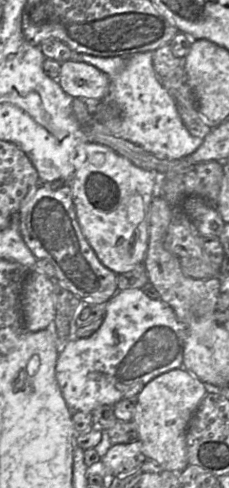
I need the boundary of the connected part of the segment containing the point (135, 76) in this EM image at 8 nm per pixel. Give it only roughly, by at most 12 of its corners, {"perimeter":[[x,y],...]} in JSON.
{"perimeter":[[128,57],[103,103],[111,134],[160,158],[202,145],[189,133],[153,66]]}

